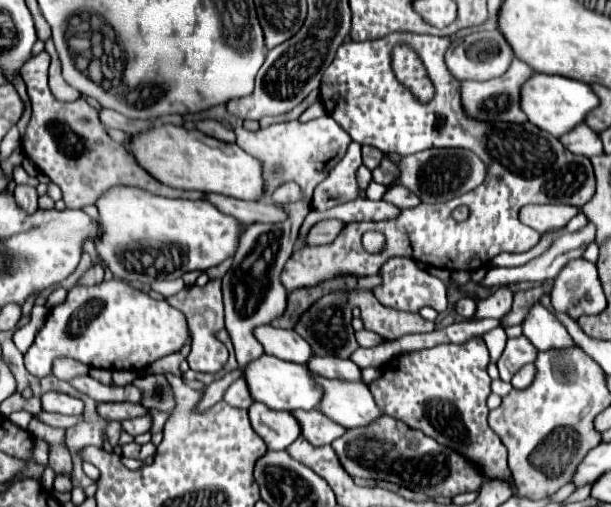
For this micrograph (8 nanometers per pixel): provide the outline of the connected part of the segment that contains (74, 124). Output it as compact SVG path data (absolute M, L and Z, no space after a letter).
M42 51L34 55L20 73L32 105L32 117L22 137L22 149L24 155L38 167L38 171L48 175L50 181L62 189L68 209L96 205L96 201L116 185L138 187L162 197L190 199L190 191L168 187L154 179L144 167L140 167L136 157L108 135L104 123L98 117L98 109L94 109L86 99L76 99L72 103L58 101L48 87L48 65L50 55Z

